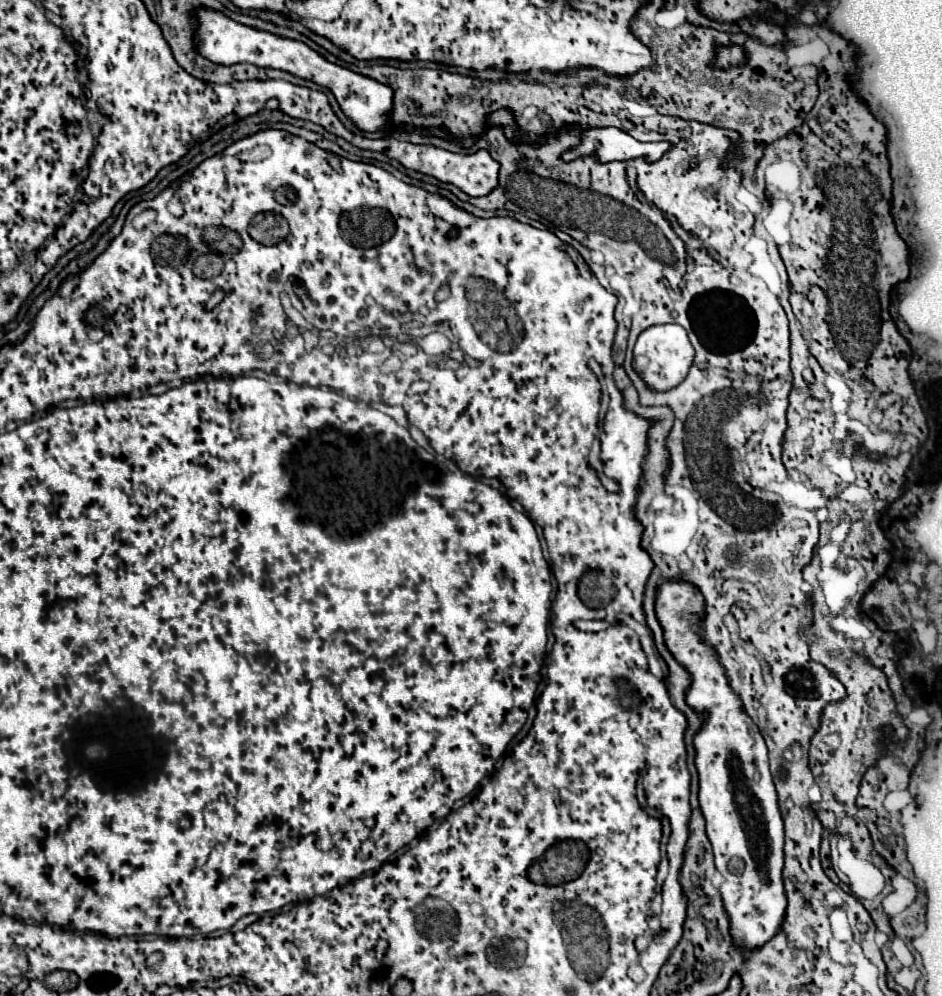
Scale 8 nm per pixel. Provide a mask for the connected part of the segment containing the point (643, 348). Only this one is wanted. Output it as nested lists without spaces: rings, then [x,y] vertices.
[[[659,324],[643,330],[637,338],[633,354],[635,354],[633,370],[655,392],[667,392],[669,388],[675,388],[677,384],[681,384],[681,380],[685,380],[695,358],[695,350],[689,342],[689,336],[685,328],[679,324]]]

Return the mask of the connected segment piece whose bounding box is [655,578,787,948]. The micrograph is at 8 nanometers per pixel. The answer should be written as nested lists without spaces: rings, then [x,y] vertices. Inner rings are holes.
[[[663,580],[657,588],[655,614],[665,632],[665,646],[691,676],[685,702],[695,712],[707,714],[693,740],[699,772],[699,804],[707,820],[715,866],[725,878],[719,890],[731,920],[731,936],[739,946],[759,948],[779,932],[787,908],[781,880],[785,832],[775,784],[769,774],[767,746],[759,732],[749,732],[749,716],[729,686],[725,668],[721,668],[715,648],[699,632],[705,620],[705,600],[699,588],[685,580]],[[731,858],[745,862],[743,872],[729,870]]]

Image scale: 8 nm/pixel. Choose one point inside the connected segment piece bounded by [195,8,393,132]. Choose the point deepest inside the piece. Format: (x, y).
(367, 102)

